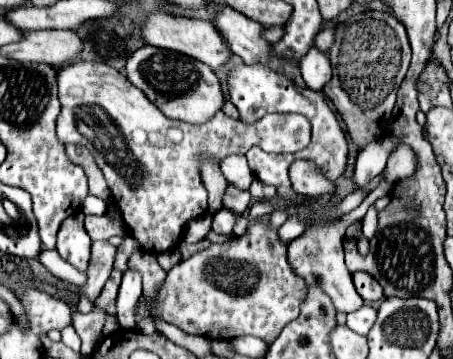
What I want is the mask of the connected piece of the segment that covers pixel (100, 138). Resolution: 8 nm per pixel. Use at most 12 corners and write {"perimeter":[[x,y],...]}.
{"perimeter":[[106,62],[56,68],[58,138],[142,248],[208,210],[198,156],[298,152],[300,114],[166,118]]}

